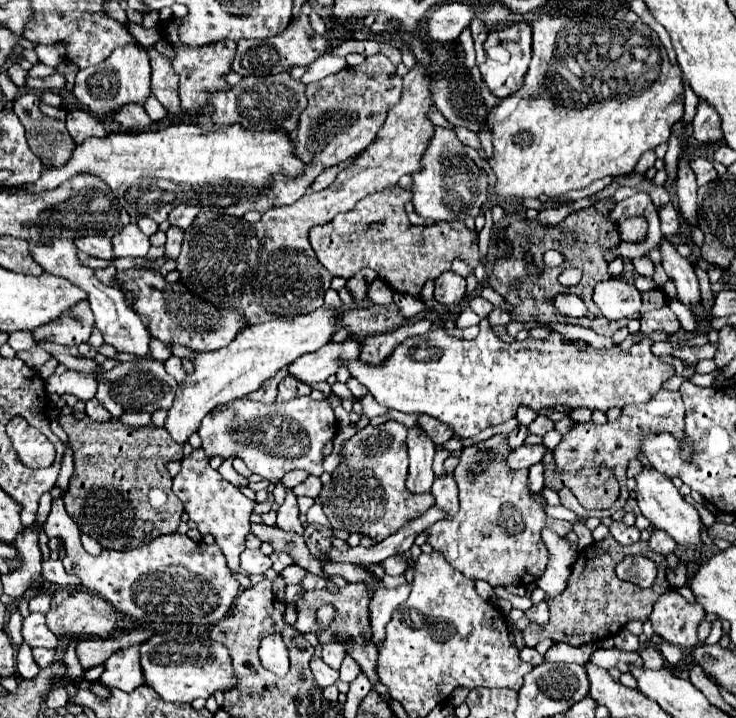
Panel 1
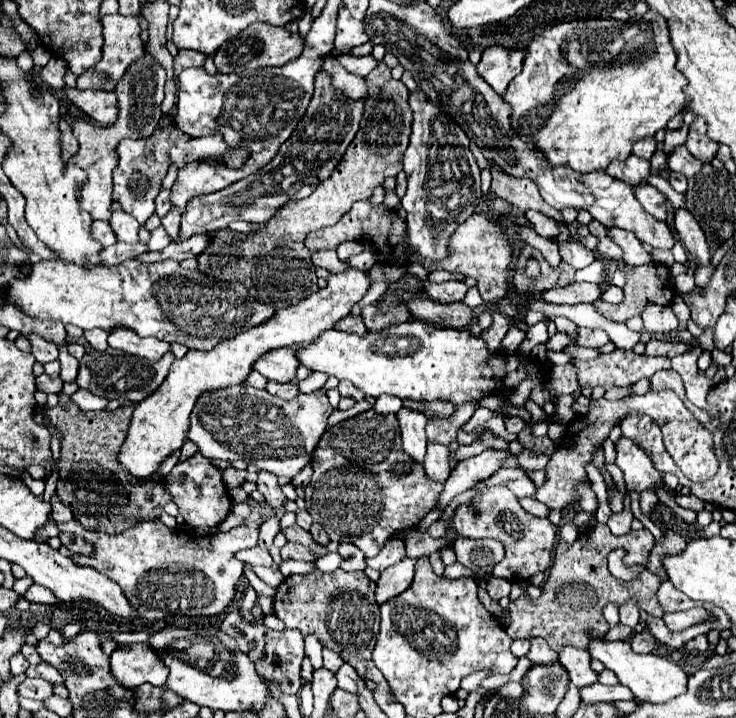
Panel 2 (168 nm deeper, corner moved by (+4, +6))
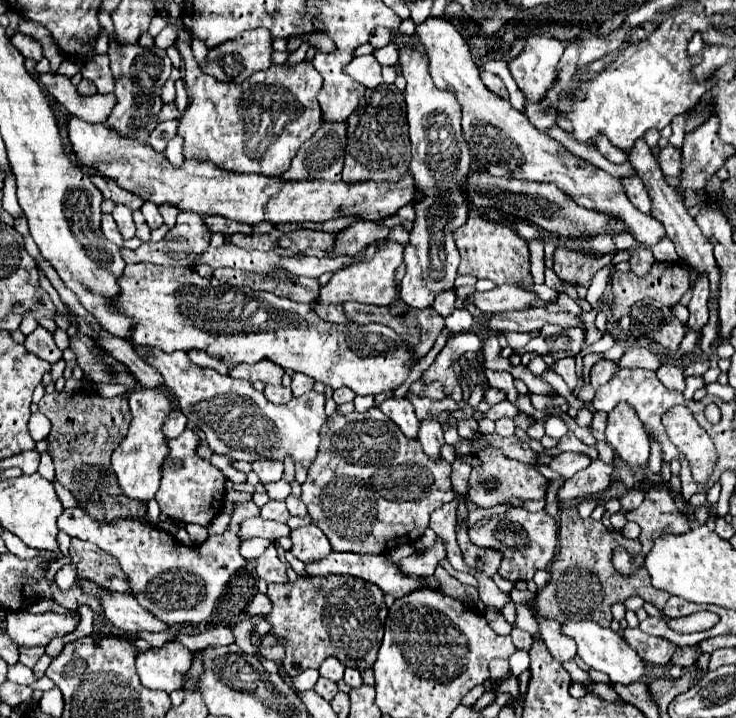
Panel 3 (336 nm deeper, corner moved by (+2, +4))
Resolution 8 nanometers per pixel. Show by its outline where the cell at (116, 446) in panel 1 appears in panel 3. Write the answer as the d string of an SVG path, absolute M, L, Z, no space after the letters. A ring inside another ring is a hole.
M79 389L73 393L51 391L45 393L45 397L39 401L39 411L51 421L47 453L51 455L55 465L55 477L81 501L87 513L109 523L129 515L143 517L147 513L145 503L133 503L131 499L125 499L125 495L121 495L117 477L111 469L111 453L127 435L131 423L127 397L115 395L107 399L91 393L91 389Z

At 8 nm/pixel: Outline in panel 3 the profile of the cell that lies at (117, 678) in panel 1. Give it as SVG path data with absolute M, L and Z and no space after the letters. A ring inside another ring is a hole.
M167 643L137 657L137 673L147 689L171 693L181 689L183 677L193 663L193 653L181 643Z

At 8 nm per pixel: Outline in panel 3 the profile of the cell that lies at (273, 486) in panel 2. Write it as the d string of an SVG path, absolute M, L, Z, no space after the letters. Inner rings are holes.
M259 459L259 461L253 461L251 467L259 475L261 483L279 481L283 477L283 463L277 459Z

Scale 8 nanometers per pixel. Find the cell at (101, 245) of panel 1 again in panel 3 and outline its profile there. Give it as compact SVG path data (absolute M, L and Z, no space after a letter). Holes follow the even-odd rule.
M103 215L101 229L103 229L103 235L105 235L109 241L113 241L113 243L117 243L117 245L123 245L123 237L121 237L121 233L117 231L117 223L115 223L113 215Z

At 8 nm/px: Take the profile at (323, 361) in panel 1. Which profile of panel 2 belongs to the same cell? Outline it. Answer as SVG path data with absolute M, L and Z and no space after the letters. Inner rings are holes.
M283 347L267 353L267 357L259 357L259 361L255 363L255 369L267 379L289 383L289 381L295 381L295 373L299 365L301 363L297 359L297 347Z

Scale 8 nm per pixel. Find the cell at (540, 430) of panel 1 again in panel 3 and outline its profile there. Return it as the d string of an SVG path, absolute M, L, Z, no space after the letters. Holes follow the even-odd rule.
M499 419L499 421L495 421L495 433L499 437L511 437L513 431L515 431L513 419Z

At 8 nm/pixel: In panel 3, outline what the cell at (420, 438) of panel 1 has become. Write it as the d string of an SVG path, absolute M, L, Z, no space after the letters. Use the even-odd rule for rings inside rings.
M389 397L385 399L379 409L395 423L399 425L399 429L409 437L417 437L417 431L419 431L419 419L413 411L413 405L407 401L407 399L395 399L395 397Z

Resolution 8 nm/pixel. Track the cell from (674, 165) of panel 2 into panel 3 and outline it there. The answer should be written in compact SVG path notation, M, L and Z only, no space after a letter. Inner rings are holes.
M673 145L663 147L657 155L657 163L659 163L659 169L663 171L663 175L677 177L681 173L681 153L679 153L679 149L675 149Z

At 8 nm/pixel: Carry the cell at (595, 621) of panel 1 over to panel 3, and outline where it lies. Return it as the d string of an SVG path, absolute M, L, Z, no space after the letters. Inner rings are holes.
M569 503L559 513L559 551L551 563L551 579L545 589L537 595L537 615L549 615L559 623L565 621L595 621L601 627L609 627L613 621L611 607L615 603L623 603L625 599L637 595L647 603L653 603L657 609L665 607L671 595L665 591L657 591L649 583L649 573L641 567L635 569L631 575L621 575L615 571L611 563L611 555L615 547L631 547L639 545L637 539L625 539L621 533L609 533L601 521L595 519L581 519L577 513L577 503Z

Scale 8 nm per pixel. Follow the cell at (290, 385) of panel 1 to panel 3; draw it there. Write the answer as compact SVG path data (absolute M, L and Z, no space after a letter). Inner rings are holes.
M267 385L263 395L275 403L275 405L283 405L283 403L289 403L291 399L291 389L289 387L283 387L283 385Z

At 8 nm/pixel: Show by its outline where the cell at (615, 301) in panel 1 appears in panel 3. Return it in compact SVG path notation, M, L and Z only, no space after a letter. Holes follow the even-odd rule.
M501 285L491 291L473 291L463 301L471 301L477 309L485 313L499 313L499 311L519 311L527 309L531 299L535 299L533 293L517 289L515 285Z

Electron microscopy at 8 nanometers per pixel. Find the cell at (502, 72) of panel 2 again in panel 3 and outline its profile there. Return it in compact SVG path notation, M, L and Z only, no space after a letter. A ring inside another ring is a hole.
M483 73L483 75L481 75L481 79L483 79L483 83L485 83L485 87L487 87L489 91L493 91L495 95L499 95L499 97L507 99L507 89L505 89L503 81L501 81L497 75L491 75L491 73Z

